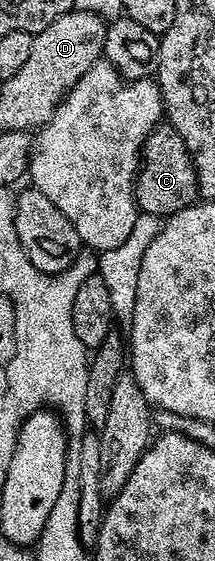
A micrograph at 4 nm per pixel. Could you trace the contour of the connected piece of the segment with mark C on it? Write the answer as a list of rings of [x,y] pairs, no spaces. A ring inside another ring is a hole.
[[[158,125],[142,145],[142,164],[134,181],[134,195],[141,213],[157,216],[169,216],[199,201],[198,173],[190,159],[190,150],[174,126]]]

